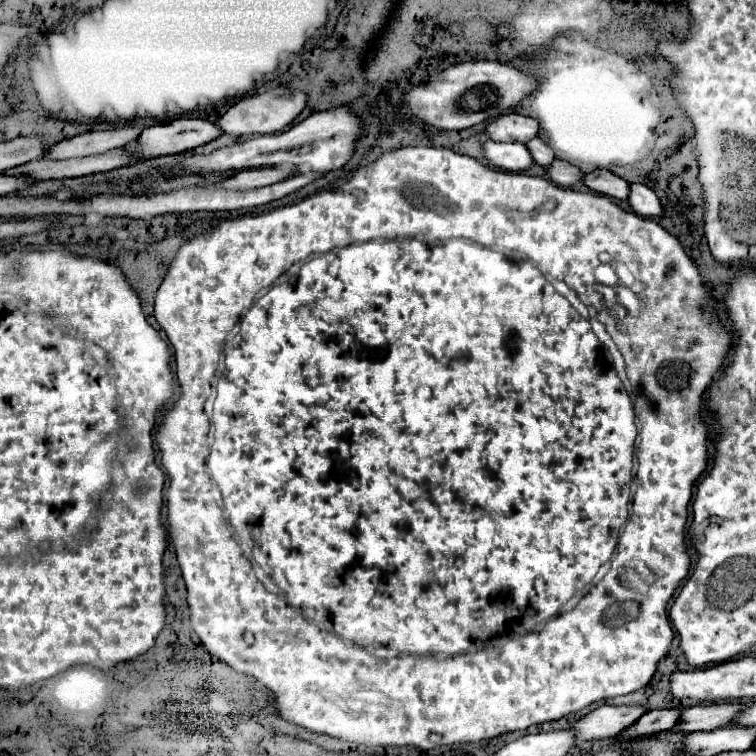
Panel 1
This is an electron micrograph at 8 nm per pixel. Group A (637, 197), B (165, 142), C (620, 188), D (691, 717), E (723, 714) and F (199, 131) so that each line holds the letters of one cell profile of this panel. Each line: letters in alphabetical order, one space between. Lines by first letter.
A
B F
C
D E

